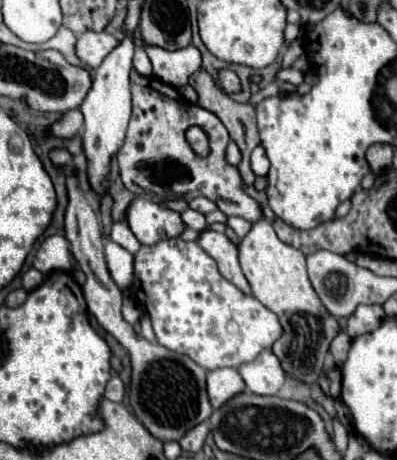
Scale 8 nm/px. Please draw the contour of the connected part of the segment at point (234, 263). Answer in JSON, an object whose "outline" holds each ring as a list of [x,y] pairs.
{"outline":[[[202,232],[202,236],[198,238],[198,244],[216,260],[218,270],[226,280],[238,286],[244,294],[250,294],[250,284],[238,262],[238,246],[232,240],[228,240],[226,234]]]}

